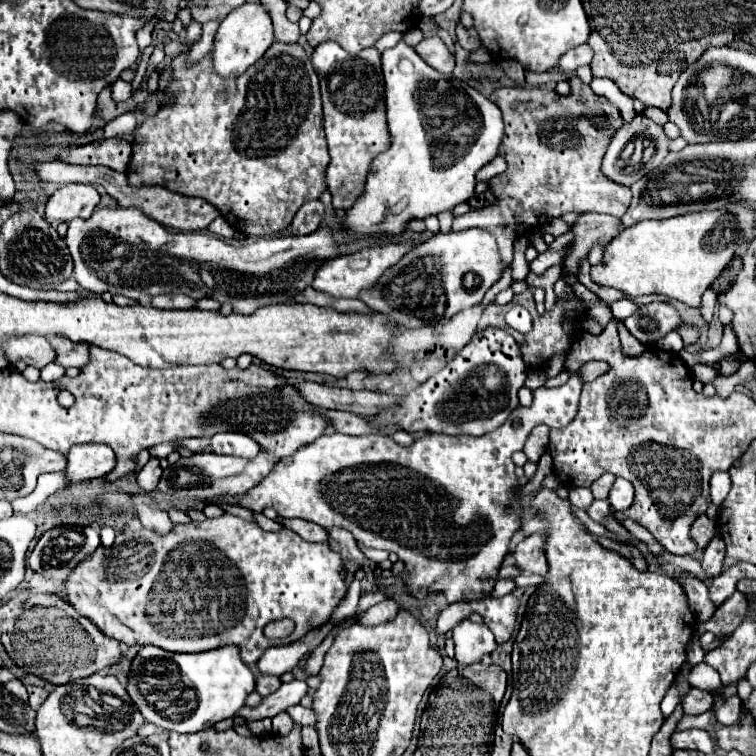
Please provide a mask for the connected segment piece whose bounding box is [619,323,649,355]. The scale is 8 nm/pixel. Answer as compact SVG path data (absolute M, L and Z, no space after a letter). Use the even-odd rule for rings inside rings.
M619 323L619 337L621 337L621 351L623 351L625 355L629 355L629 353L643 355L645 351L649 351L647 345L643 345L641 341L637 341L637 339L633 339L633 337L629 335L629 331L623 327L623 323Z

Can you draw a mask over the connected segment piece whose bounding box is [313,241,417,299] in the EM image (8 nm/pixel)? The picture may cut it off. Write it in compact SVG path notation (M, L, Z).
M401 241L401 243L385 243L385 245L373 245L373 247L365 247L357 253L351 255L343 255L337 257L333 261L327 261L319 271L317 277L313 281L313 289L327 293L335 299L357 299L361 291L371 291L379 277L393 267L397 261L401 261L413 247L417 247L415 241Z

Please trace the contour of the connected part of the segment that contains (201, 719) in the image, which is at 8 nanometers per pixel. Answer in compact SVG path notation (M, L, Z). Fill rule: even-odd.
M145 645L131 661L127 691L147 723L165 731L197 733L233 717L245 705L247 695L255 691L255 677L233 645L199 653L171 653Z

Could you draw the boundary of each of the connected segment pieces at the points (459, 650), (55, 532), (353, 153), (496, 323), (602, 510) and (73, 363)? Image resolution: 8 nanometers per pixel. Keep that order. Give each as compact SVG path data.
M463 619L453 629L453 641L455 641L455 659L463 665L481 661L483 655L491 653L497 645L491 629L485 623L473 623L469 619Z
M61 525L61 527L53 527L47 533L43 533L43 537L39 539L39 543L35 545L33 553L29 555L29 567L43 575L45 579L51 581L67 581L67 577L71 575L71 571L85 561L97 547L101 545L99 541L99 533L93 527L77 527L77 525Z
M327 41L315 49L311 63L321 77L325 135L331 151L331 163L325 173L327 187L333 195L333 207L347 211L365 191L371 161L391 145L391 133L387 131L381 55L375 47L367 47L359 55L349 55L337 43Z
M497 303L485 305L483 315L481 315L481 321L479 321L479 327L477 327L477 333L481 333L481 331L487 329L487 327L505 329L505 321L503 321L505 311L507 311L507 305L497 305Z
M593 501L591 507L587 509L587 513L589 513L589 517L591 517L593 521L597 521L597 523L603 525L603 519L605 519L607 515L611 515L611 507L609 507L607 501Z
M47 335L47 341L53 345L57 357L55 363L61 367L83 367L89 361L89 351L85 343L73 343L65 335Z

